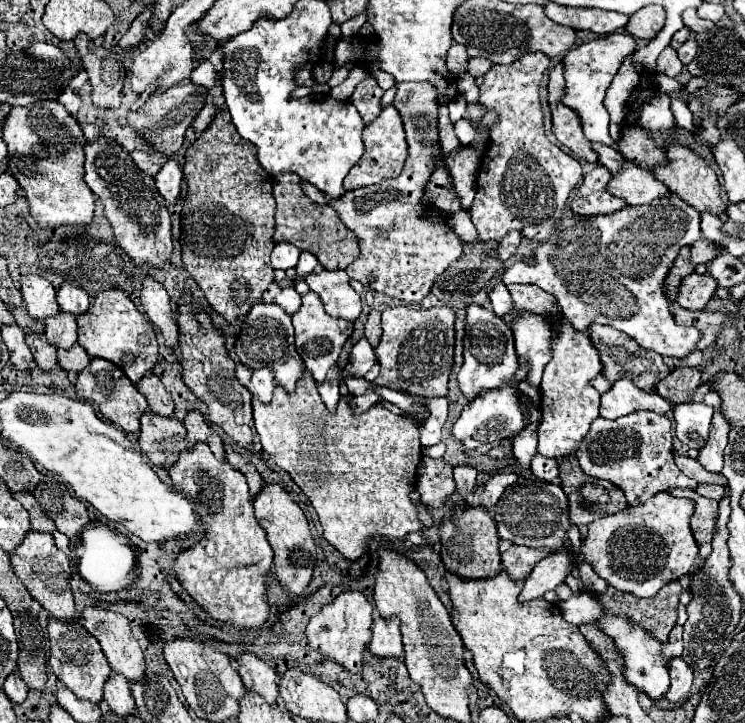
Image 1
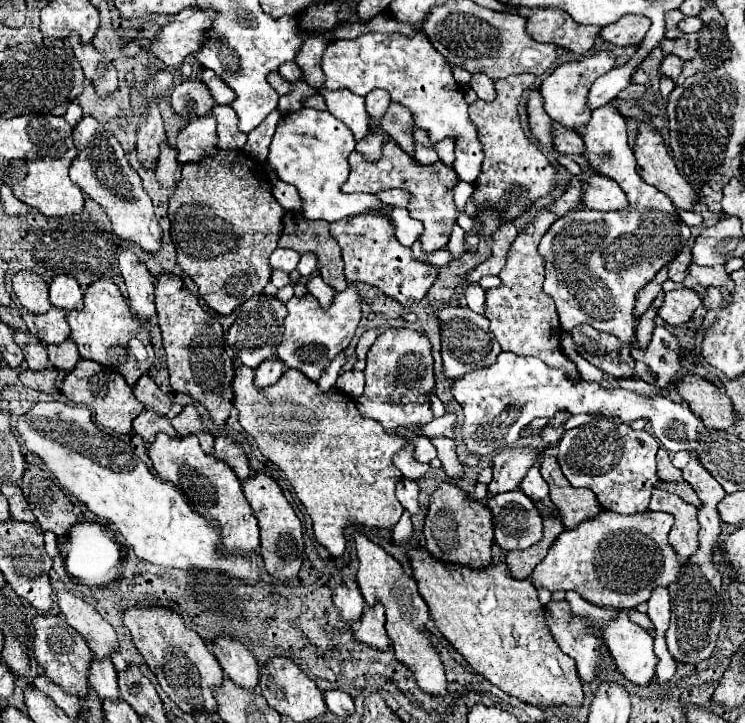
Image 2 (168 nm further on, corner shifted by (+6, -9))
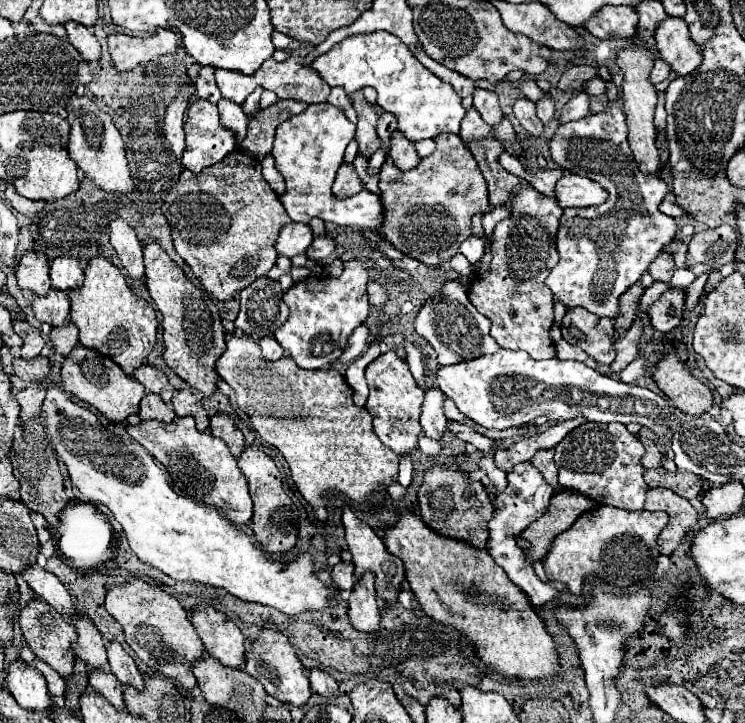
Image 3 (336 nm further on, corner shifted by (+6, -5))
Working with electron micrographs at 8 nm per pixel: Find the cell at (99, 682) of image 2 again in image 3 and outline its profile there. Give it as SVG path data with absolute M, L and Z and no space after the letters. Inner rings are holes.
M72 618L72 624L78 632L78 642L74 644L76 656L82 658L90 670L106 670L106 648L96 626L84 618Z

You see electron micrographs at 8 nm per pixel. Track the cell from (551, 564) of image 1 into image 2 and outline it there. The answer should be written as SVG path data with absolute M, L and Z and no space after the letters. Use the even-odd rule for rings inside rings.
M602 510L598 518L582 522L574 530L564 530L556 542L550 546L546 558L534 568L532 584L544 586L550 592L556 590L572 590L578 592L584 600L592 602L594 606L614 608L614 610L632 610L638 604L646 602L656 586L670 586L676 580L680 570L678 556L668 544L668 530L672 528L674 518L666 512L642 512L636 516L622 516L616 512Z

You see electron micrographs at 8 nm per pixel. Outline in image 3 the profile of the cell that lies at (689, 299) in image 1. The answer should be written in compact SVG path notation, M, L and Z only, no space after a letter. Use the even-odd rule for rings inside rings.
M670 288L666 290L650 308L650 322L656 330L660 332L670 332L672 328L676 328L682 320L684 314L684 300L686 294L680 288Z

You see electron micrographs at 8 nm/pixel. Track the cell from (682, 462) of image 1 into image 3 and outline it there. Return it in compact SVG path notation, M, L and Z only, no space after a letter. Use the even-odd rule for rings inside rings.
M640 438L640 440L644 440L644 448L646 448L646 454L644 454L644 458L642 458L642 464L644 464L648 470L658 470L658 468L662 468L662 458L664 458L664 454L658 450L658 446L656 446L652 440L648 440L648 438Z

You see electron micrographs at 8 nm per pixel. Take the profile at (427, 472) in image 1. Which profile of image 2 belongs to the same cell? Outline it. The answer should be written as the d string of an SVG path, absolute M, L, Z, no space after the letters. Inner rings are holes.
M388 328L384 330L384 334L378 336L374 346L368 350L366 368L364 368L366 386L364 386L364 394L356 400L356 406L362 416L368 416L380 422L388 430L388 434L396 434L398 438L406 440L406 448L394 454L392 460L398 466L398 470L410 480L422 478L430 466L420 464L414 458L414 440L408 438L402 432L402 428L410 434L420 436L422 432L418 428L428 424L434 418L430 400L428 400L428 394L434 390L432 364L434 360L432 360L430 342L426 336L422 336L412 328L404 328L404 330Z

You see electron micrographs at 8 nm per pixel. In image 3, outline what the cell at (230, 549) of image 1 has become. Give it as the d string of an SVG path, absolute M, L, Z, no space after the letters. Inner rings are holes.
M176 418L176 422L170 424L156 420L140 422L138 426L128 426L126 430L168 470L172 484L180 490L180 494L200 498L200 502L216 506L236 528L242 528L252 520L254 504L248 494L248 482L224 440L198 432L192 418Z

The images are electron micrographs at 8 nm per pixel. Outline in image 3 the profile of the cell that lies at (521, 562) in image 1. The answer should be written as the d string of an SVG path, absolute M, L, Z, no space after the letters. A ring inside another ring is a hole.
M564 490L558 492L550 498L550 506L544 512L544 516L540 516L538 520L534 520L520 536L530 544L524 552L526 552L526 560L530 564L538 562L544 558L544 554L550 548L550 542L564 530L568 530L568 526L572 526L572 522L576 522L576 518L580 514L584 514L586 510L590 510L592 506L596 506L592 500L588 500L582 494Z

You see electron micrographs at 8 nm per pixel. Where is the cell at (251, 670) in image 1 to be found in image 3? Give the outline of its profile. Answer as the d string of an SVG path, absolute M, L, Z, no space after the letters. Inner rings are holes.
M200 608L192 614L192 624L210 656L228 668L244 666L244 636L228 616L212 608Z

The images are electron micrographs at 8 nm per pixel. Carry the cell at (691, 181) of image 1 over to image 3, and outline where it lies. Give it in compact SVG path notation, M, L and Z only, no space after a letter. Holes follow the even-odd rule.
M640 42L636 46L624 48L618 52L618 66L624 70L624 114L628 124L628 142L634 154L634 160L640 166L640 172L646 176L660 174L660 154L656 148L656 128L654 128L654 110L656 110L656 88L650 82L650 72L654 66L654 56L650 54L650 48L646 42Z

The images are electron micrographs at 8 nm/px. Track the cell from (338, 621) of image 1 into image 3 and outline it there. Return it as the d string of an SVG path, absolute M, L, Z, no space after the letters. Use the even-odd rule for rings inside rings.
M340 562L332 568L332 582L336 588L340 588L342 592L352 592L354 588L354 566Z

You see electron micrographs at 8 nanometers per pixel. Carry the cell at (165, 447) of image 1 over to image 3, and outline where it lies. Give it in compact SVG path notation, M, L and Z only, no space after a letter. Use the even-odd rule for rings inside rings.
M146 394L140 402L140 412L138 412L140 420L160 420L160 422L174 422L176 414L174 410L162 402L156 394Z

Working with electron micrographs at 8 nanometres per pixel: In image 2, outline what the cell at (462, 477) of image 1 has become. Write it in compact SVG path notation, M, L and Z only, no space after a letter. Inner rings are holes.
M438 436L438 438L430 438L430 442L434 444L438 458L442 462L442 468L446 470L446 474L450 478L458 478L462 474L462 464L458 462L456 456L456 442L446 438L446 436Z

